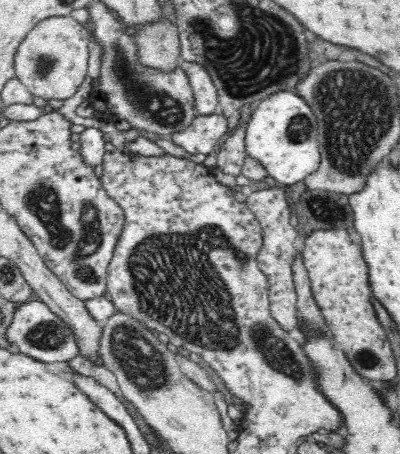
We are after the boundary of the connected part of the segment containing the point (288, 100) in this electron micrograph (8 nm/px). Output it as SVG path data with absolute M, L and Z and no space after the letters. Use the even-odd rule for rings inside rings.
M280 92L256 104L250 113L245 130L246 154L260 159L272 178L282 184L298 184L318 170L318 121L304 98L296 92Z

